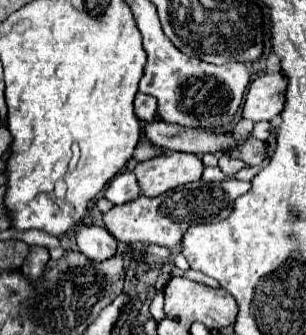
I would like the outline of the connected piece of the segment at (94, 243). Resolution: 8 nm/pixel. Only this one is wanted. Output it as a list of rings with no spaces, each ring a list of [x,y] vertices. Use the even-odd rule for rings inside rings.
[[[82,226],[76,232],[76,244],[90,260],[106,260],[116,254],[116,238],[104,226]]]

